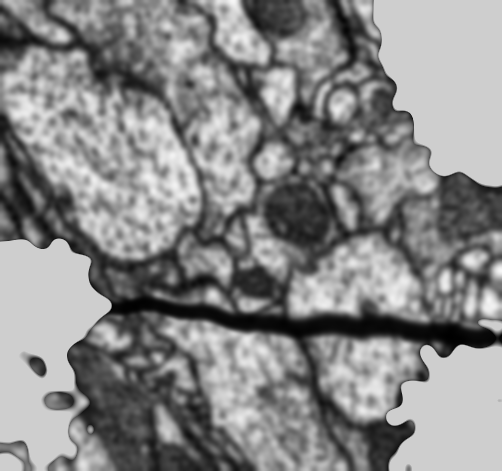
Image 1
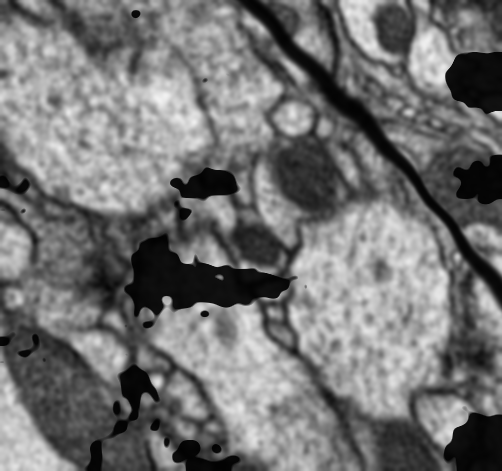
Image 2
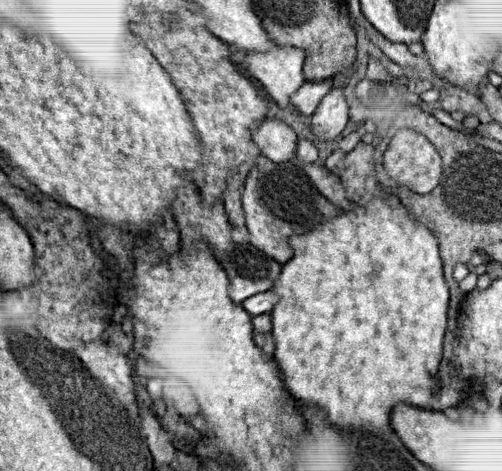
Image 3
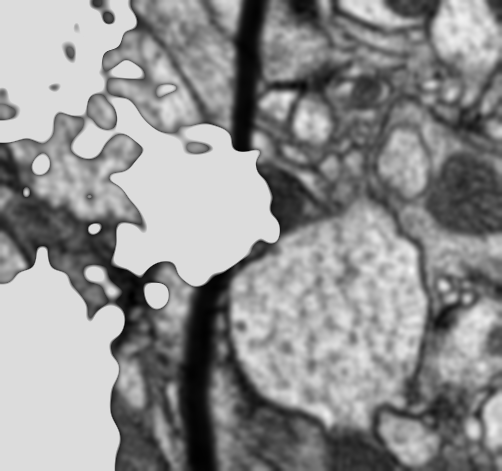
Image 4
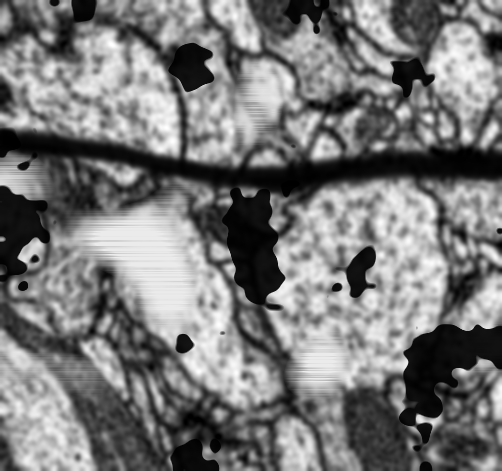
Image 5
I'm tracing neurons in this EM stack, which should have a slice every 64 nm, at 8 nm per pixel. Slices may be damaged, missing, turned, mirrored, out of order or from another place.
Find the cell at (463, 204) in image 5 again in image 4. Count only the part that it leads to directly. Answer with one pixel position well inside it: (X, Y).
(473, 210)

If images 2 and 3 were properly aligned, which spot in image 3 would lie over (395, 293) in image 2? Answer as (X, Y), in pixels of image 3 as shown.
(389, 303)

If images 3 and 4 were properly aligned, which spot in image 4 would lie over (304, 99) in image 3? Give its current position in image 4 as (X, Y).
(274, 104)

